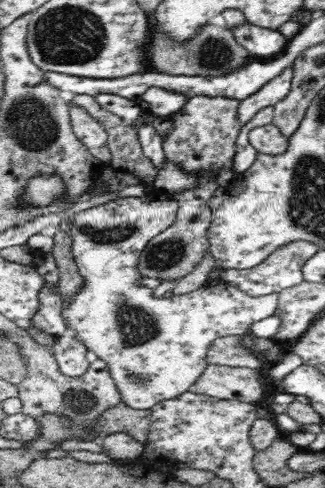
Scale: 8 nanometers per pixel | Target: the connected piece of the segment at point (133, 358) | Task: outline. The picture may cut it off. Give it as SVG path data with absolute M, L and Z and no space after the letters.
M127 196L79 212L74 216L73 226L69 230L72 246L68 253L72 255L78 271L84 278L81 292L77 292L77 296L73 298L73 302L77 298L83 300L85 318L81 326L81 341L92 357L107 363L122 402L135 410L152 409L163 400L171 400L189 391L189 386L199 380L208 365L207 350L215 340L229 335L243 336L254 322L263 320L277 311L277 293L251 297L221 278L207 279L198 290L172 298L154 298L153 289L140 287L139 280L142 276L137 271L139 256L152 238L173 227L178 216L177 210L178 202L173 198L163 202L151 202L146 196Z

